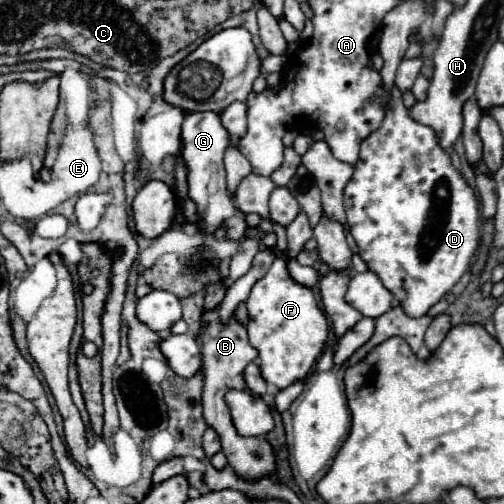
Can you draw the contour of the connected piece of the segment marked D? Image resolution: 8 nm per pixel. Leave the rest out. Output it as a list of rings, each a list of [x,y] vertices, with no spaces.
[[[393,88],[381,126],[361,142],[353,178],[343,192],[349,232],[355,238],[359,256],[373,270],[383,286],[401,300],[405,314],[425,316],[467,272],[479,246],[479,200],[459,170],[453,168],[449,152],[441,148],[433,128],[415,122],[403,106],[401,92]]]

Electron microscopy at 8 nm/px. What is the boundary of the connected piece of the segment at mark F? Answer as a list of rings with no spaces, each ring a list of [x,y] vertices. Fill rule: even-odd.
[[[272,248],[275,263],[272,272],[268,272],[255,282],[251,294],[245,302],[249,312],[247,334],[251,346],[259,352],[259,368],[265,382],[277,386],[279,390],[291,386],[297,380],[303,380],[309,370],[315,366],[327,344],[327,318],[317,304],[317,298],[311,288],[297,284],[287,270],[287,262],[276,254]]]

